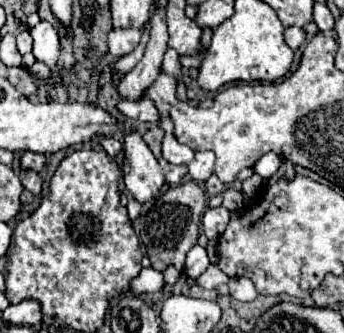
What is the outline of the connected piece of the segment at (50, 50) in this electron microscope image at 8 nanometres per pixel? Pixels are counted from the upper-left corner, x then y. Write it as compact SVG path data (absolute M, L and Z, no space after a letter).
M41 20L31 30L33 36L33 54L39 62L55 68L55 62L59 58L59 32L45 20Z

